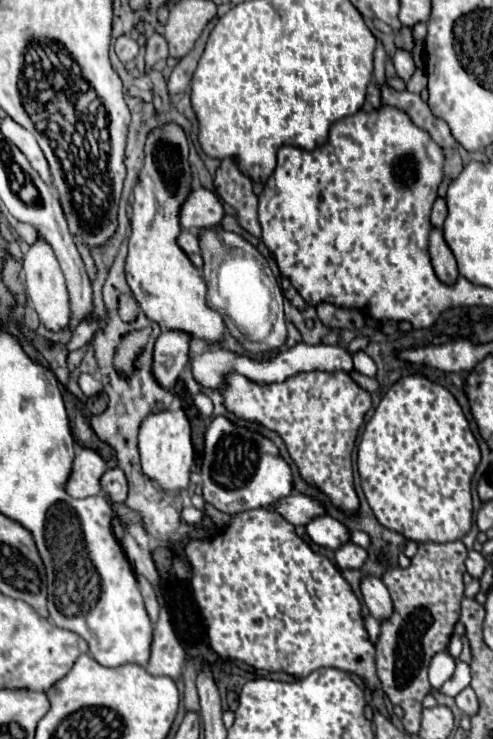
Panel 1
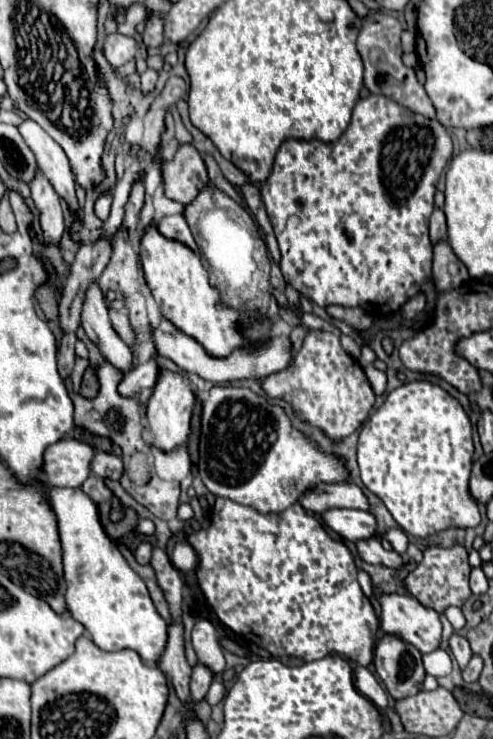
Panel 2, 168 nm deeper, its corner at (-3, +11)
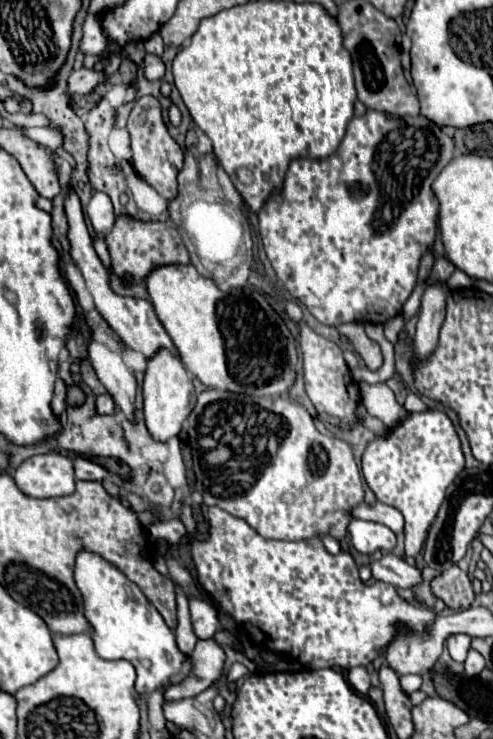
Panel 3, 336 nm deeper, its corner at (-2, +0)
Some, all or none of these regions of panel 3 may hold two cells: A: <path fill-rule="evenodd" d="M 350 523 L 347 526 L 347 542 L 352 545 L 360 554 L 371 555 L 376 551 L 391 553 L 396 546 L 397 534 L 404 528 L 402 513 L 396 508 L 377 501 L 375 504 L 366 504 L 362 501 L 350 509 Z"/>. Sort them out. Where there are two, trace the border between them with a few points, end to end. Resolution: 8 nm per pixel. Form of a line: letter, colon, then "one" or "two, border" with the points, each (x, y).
A: two, border (351, 519), (359, 518), (383, 523), (395, 535)

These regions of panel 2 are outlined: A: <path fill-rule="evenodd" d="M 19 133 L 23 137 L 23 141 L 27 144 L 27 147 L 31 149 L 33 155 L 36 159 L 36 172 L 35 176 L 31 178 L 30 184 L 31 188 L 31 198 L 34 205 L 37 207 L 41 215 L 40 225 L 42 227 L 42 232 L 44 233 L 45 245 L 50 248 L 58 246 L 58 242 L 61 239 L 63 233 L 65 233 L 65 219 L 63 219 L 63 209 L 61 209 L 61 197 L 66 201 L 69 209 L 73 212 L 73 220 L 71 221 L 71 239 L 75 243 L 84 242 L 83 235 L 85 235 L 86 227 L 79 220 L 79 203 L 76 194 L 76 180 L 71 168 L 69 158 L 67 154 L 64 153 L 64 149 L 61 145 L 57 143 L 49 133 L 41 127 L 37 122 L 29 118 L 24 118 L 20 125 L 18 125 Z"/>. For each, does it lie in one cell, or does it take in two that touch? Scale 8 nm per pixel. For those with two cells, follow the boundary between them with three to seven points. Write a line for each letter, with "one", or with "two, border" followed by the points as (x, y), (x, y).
A: two, border (37, 168), (44, 174), (60, 197)

